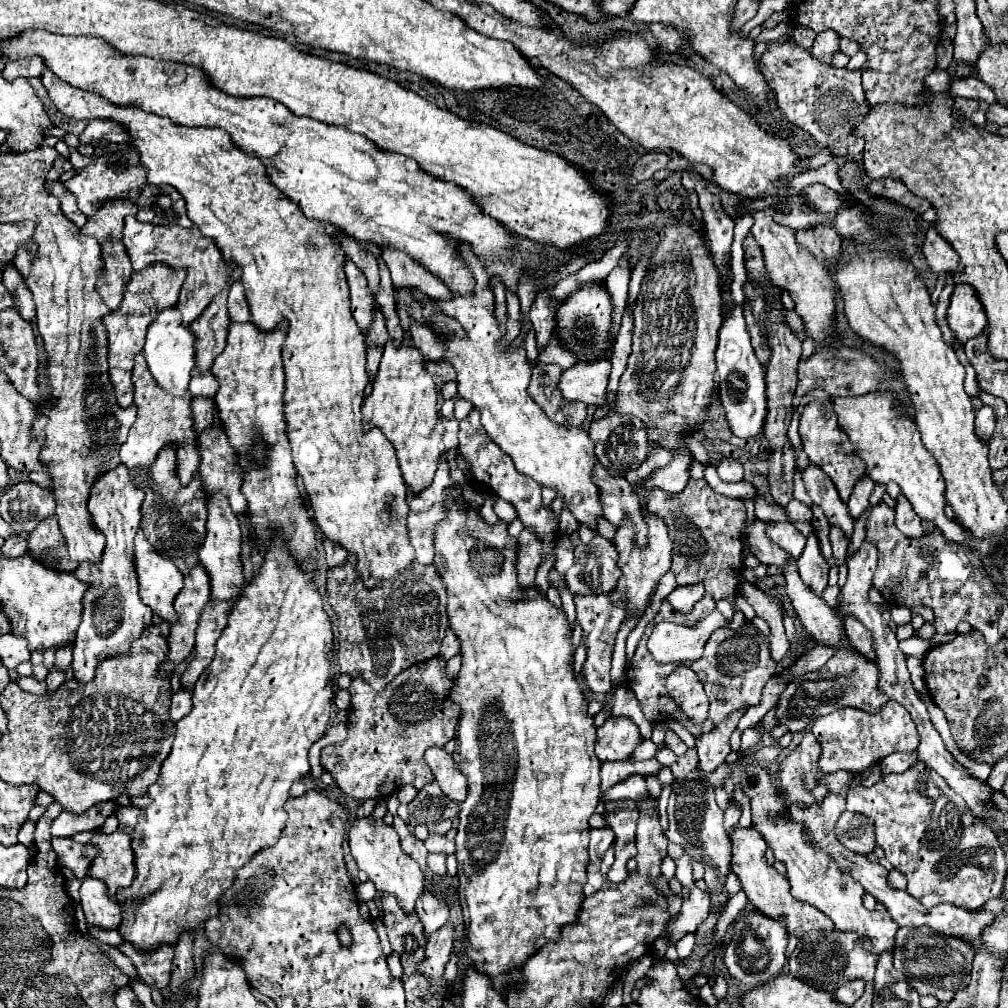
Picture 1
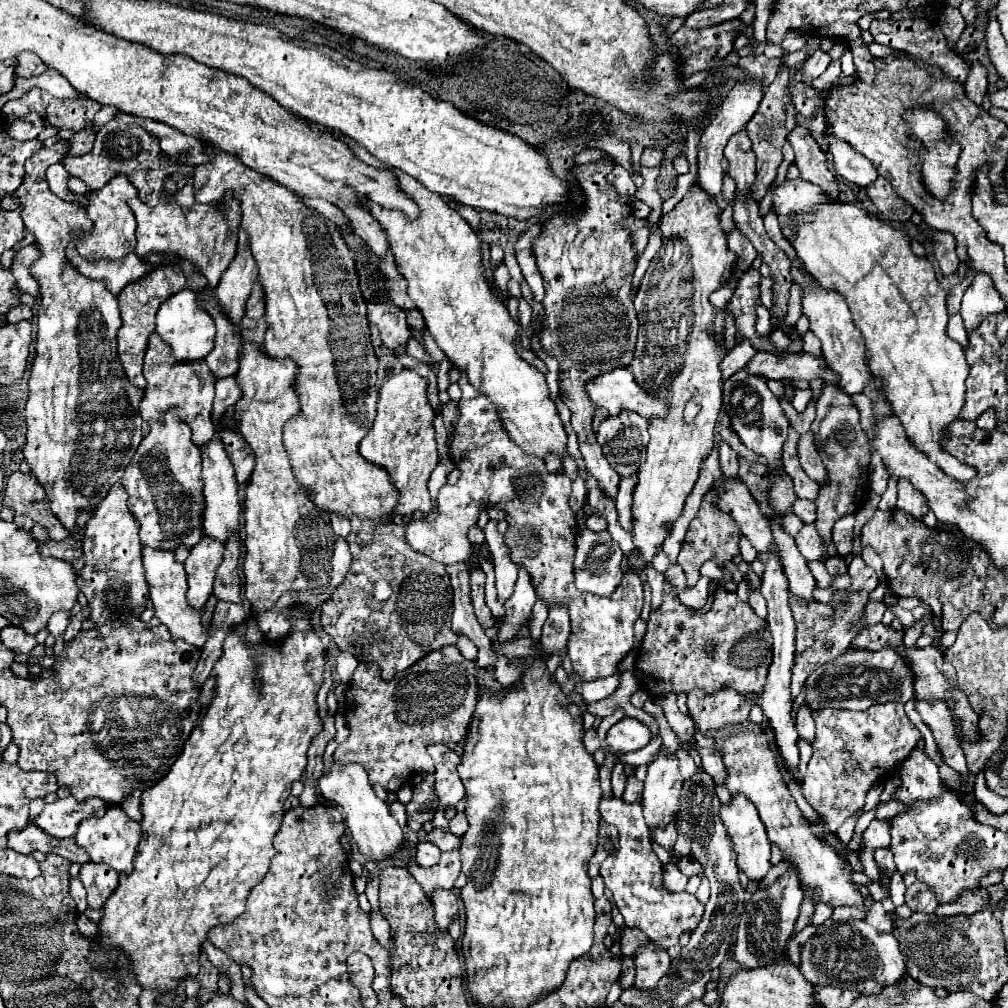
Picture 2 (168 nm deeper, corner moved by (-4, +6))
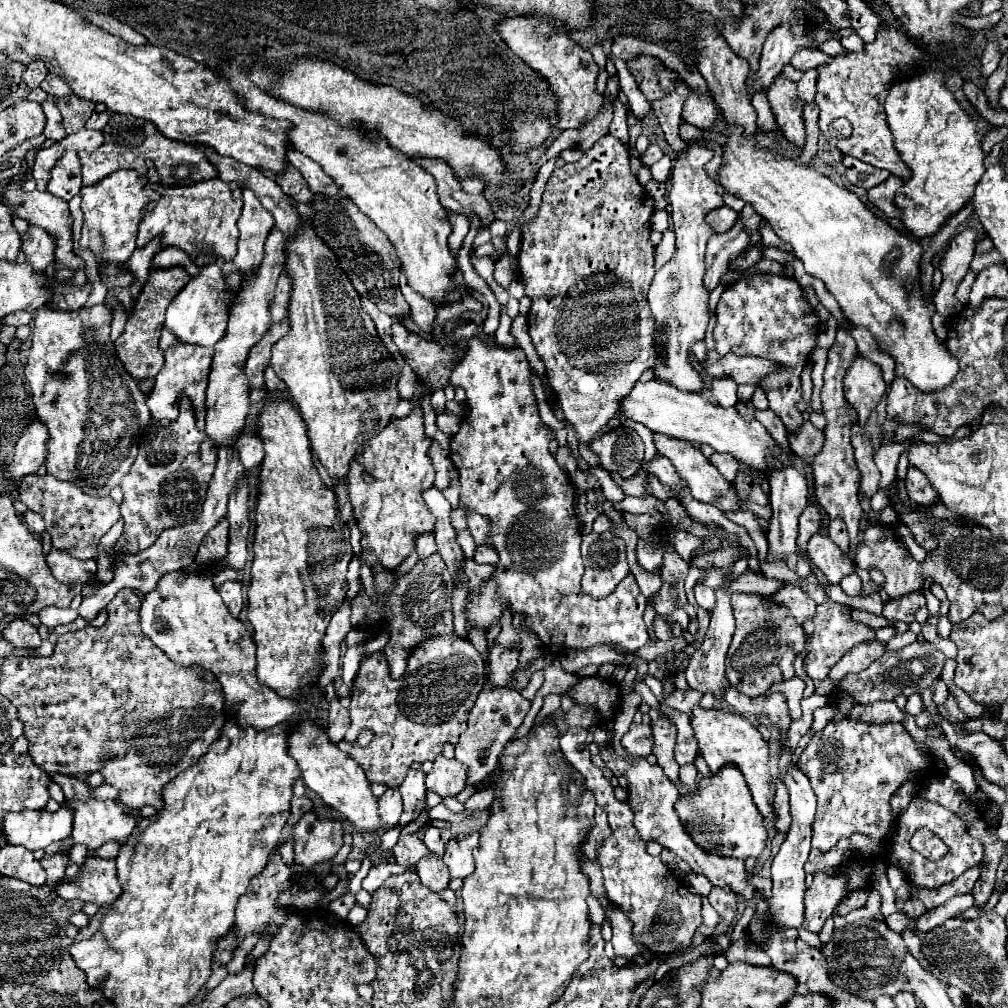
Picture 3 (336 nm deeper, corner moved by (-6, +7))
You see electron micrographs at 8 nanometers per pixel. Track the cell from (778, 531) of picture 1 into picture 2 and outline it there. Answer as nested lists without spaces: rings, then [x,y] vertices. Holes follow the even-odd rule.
[[[814,525],[802,527],[800,537],[796,537],[796,547],[800,549],[802,557],[806,557],[806,561],[818,561],[818,557],[822,557],[822,539],[818,537]]]

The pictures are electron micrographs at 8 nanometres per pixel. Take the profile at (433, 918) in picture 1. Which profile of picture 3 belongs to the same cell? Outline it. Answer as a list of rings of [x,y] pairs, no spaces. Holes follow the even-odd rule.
[[[478,832],[466,838],[452,838],[446,844],[444,864],[450,868],[452,878],[466,878],[474,872],[474,856],[472,850],[478,846]]]

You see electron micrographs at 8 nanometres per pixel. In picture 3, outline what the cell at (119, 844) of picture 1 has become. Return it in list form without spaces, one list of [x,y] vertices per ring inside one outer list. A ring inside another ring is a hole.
[[[90,798],[86,802],[66,800],[64,804],[74,812],[72,838],[88,850],[96,850],[108,840],[124,844],[136,826],[132,808],[124,808],[114,800]]]

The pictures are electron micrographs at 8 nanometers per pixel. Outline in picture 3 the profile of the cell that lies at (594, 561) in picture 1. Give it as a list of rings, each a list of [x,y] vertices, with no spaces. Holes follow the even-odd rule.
[[[590,532],[582,538],[584,576],[582,590],[594,598],[604,598],[614,592],[620,580],[630,574],[624,542],[612,532]]]

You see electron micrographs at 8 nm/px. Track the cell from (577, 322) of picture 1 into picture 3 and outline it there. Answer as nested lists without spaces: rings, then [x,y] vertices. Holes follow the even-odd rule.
[[[614,136],[600,138],[576,164],[566,164],[562,168],[556,168],[552,176],[546,182],[540,208],[532,222],[526,222],[522,226],[522,242],[520,242],[520,254],[518,254],[518,274],[524,284],[526,296],[532,300],[532,308],[528,312],[528,334],[532,338],[532,344],[546,364],[546,372],[550,378],[550,386],[558,396],[560,408],[564,410],[566,420],[574,426],[578,436],[584,442],[592,442],[592,434],[598,432],[600,426],[608,424],[608,420],[618,412],[620,402],[628,392],[634,388],[634,384],[640,380],[640,376],[646,370],[652,370],[656,366],[656,348],[654,348],[654,336],[656,336],[656,320],[648,306],[648,288],[654,278],[654,244],[650,242],[650,218],[654,214],[654,200],[646,194],[644,186],[638,182],[638,178],[630,170],[630,154],[628,148]]]

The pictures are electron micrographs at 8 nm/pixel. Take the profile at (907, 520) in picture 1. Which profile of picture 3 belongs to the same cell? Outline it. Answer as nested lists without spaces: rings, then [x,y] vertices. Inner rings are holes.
[[[908,466],[906,488],[908,488],[908,496],[912,500],[916,500],[918,504],[928,506],[928,504],[932,504],[932,500],[936,500],[936,492],[934,492],[932,484],[928,482],[928,476],[914,466]]]

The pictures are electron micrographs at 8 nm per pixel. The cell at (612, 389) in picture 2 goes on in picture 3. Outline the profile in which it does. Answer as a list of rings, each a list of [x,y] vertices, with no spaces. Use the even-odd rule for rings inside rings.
[[[660,380],[636,382],[632,392],[622,400],[622,408],[626,418],[644,424],[652,432],[660,432],[678,440],[708,444],[716,452],[732,454],[738,462],[746,464],[754,472],[772,470],[772,464],[766,460],[768,454],[778,458],[782,466],[790,466],[790,458],[796,456],[792,452],[784,452],[780,444],[770,436],[770,432],[752,416],[740,416],[736,408],[720,408],[706,400],[704,396],[678,390],[668,382]]]

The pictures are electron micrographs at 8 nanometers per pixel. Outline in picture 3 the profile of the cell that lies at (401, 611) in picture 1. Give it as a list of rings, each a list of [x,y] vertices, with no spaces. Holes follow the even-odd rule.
[[[432,554],[426,560],[418,560],[418,564],[398,578],[396,586],[392,586],[394,572],[374,572],[374,584],[378,592],[378,602],[372,602],[360,590],[360,594],[352,600],[352,626],[362,628],[368,632],[382,632],[390,630],[390,642],[384,648],[384,654],[388,656],[390,672],[392,678],[400,678],[406,668],[406,658],[410,648],[418,644],[418,640],[426,640],[428,636],[442,636],[442,634],[452,634],[454,624],[452,624],[452,590],[454,590],[454,580],[440,558],[440,554]],[[390,590],[390,596],[384,602],[384,592]]]

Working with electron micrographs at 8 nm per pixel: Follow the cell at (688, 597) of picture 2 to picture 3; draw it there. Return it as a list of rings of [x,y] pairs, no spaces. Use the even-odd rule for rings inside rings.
[[[696,584],[694,586],[694,594],[696,594],[696,602],[698,602],[698,606],[702,606],[702,608],[706,608],[706,610],[712,610],[714,608],[714,590],[712,588],[706,588],[706,586],[702,586],[702,584]]]

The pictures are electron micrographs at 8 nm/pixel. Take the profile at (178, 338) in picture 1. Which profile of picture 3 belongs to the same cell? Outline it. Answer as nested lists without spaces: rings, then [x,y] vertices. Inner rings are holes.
[[[218,264],[204,266],[198,272],[198,276],[194,276],[182,288],[182,292],[170,302],[164,326],[186,344],[212,348],[224,336],[224,328],[228,324],[228,312],[234,302],[234,296],[236,294],[226,284],[226,272]]]

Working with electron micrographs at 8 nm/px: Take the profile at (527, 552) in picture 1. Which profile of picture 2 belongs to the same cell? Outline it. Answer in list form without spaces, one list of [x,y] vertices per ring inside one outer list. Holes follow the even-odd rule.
[[[518,565],[516,587],[514,587],[512,595],[504,601],[506,617],[504,617],[500,631],[498,631],[502,641],[508,641],[510,637],[514,637],[514,633],[518,633],[522,621],[530,619],[530,611],[532,611],[534,601],[536,601],[536,591],[532,585],[532,577],[530,577],[530,573],[526,573],[526,569],[522,565]]]

